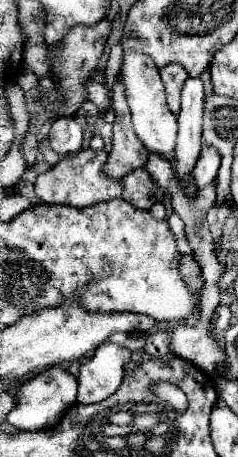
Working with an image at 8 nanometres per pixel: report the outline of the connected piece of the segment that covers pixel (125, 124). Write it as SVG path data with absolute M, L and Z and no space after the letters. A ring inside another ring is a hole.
M120 75L112 87L112 101L114 101L112 109L116 113L116 121L114 121L114 135L112 135L112 151L108 155L104 173L108 173L114 179L120 179L128 171L146 165L148 149L144 149L144 145L140 143L140 139L132 129L130 109L126 107L126 93Z

